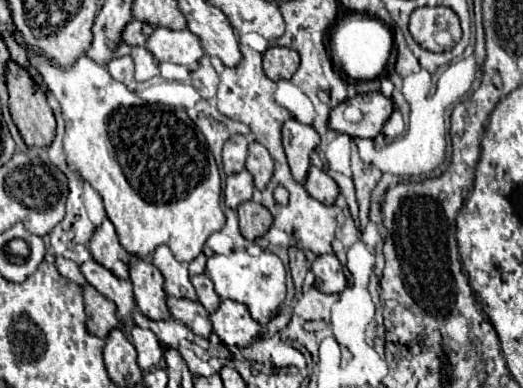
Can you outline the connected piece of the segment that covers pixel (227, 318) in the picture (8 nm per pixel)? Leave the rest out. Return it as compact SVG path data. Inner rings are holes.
M229 299L221 301L209 319L213 333L221 339L223 345L247 347L261 335L261 325L251 319L251 315L247 315L247 309L241 303L231 303Z

